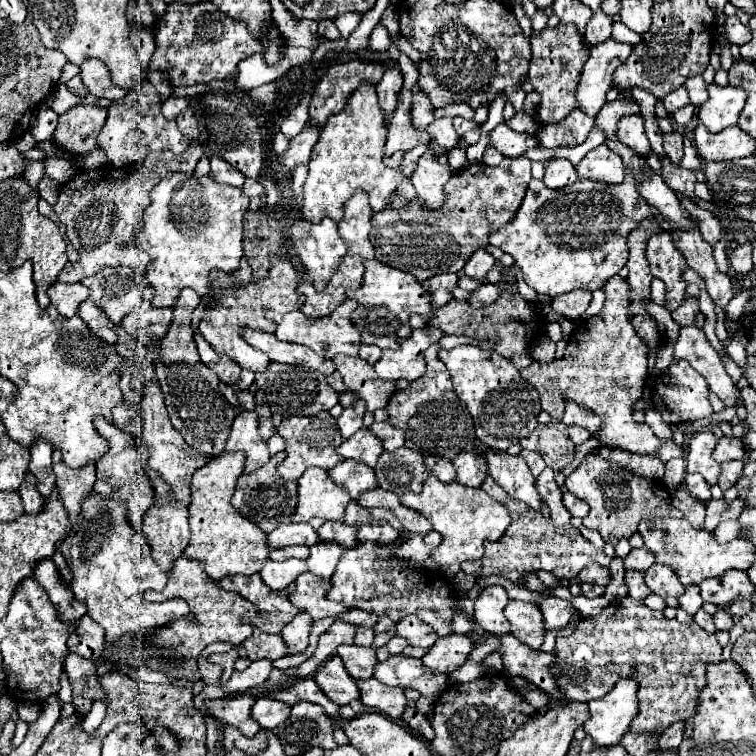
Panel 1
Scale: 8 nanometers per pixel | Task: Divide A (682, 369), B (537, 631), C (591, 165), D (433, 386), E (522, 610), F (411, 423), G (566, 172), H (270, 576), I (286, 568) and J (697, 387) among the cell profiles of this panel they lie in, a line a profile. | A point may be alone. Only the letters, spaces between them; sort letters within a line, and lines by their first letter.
A J
B E
C
D F
G
H I

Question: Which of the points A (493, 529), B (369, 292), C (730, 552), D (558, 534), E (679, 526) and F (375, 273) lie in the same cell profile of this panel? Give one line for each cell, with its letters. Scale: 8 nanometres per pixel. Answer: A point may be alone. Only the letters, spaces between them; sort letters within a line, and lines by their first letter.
A
B F
C E
D

